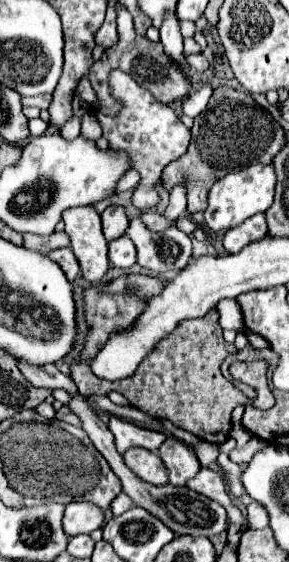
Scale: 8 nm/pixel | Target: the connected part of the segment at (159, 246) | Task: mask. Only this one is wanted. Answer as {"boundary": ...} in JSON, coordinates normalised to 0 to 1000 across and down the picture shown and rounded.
{"boundary":[[[464,386],[436,418],[464,429],[478,443],[478,468],[540,486],[623,482],[664,457],[657,422],[609,404],[588,404],[561,415],[505,407],[505,400]]]}

